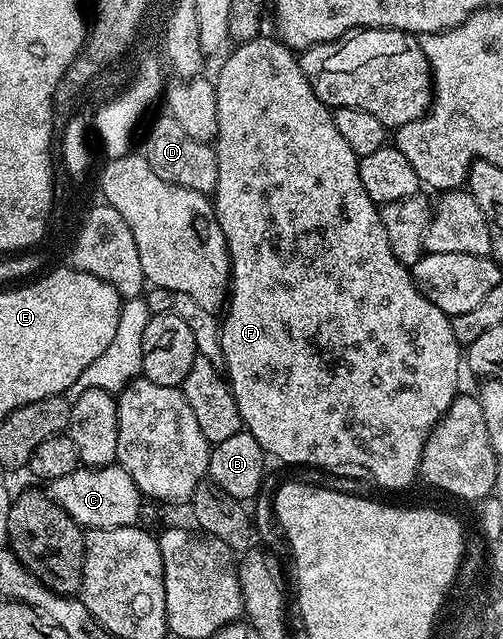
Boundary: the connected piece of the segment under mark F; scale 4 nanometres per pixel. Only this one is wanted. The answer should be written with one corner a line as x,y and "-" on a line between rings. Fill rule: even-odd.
260,35
251,38
250,41
236,44
234,46
236,49
224,59
223,66
219,69
219,77
216,76
214,78
215,94
217,95
217,135
213,142
213,148
215,158
217,159
217,183
213,187
213,204
215,206
215,218
225,235
227,254
231,260
229,300
226,302
225,312
222,314
219,326
225,380
230,385
231,394
237,403
237,411
243,420
243,429
251,433
253,439
257,439
257,443
261,443
263,452
268,458
276,457
277,460
284,461
287,465
316,465
319,469
332,469
335,473
344,473
345,476
356,477
359,481
372,481
373,484
380,485
383,489
407,489
419,477
419,460
423,454
427,436
431,434
432,429
435,428
435,424
446,415
447,408
454,403
457,394
460,392
459,365
461,369
461,346
451,326
452,318
443,313
441,307
433,304
418,289
415,285
414,277
411,276
410,268
400,263
393,255
393,251
389,247
387,232
379,218
380,206
371,201
365,191
365,187
361,187
359,158
355,156
353,147
349,147
349,143
345,143
345,135
341,135
341,131
337,131
334,112
332,112
325,102
317,99
313,87
309,87
309,79
305,79
305,75
299,66
299,57
292,50
288,49
282,41
276,39
274,36
271,37

